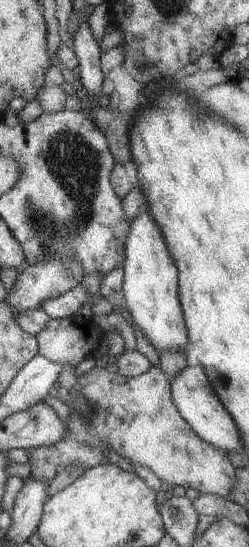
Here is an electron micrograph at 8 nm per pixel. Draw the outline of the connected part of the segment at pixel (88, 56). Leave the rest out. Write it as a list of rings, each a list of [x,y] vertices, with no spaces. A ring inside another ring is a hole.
[[[85,16],[82,17],[77,30],[72,34],[73,51],[78,59],[78,78],[84,90],[88,91],[88,99],[92,99],[101,95],[103,75],[100,71],[98,42],[94,40],[86,19]]]

